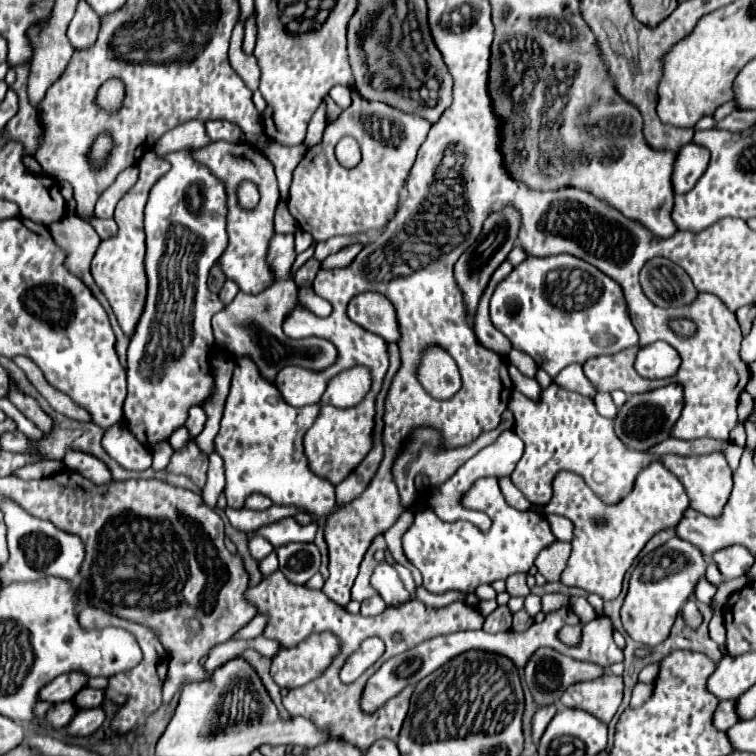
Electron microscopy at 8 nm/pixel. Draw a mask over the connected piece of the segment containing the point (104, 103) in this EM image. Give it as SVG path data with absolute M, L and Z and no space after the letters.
M108 78L96 94L96 106L106 112L118 112L126 98L126 88L120 78Z

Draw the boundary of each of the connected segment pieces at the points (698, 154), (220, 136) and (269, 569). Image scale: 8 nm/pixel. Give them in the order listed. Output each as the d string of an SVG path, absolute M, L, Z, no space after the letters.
M690 142L676 152L674 172L672 172L672 188L674 194L686 194L698 182L708 166L708 150Z
M210 120L204 124L206 134L210 140L226 140L226 142L238 142L242 138L242 130L226 120Z
M268 554L262 562L260 562L260 572L262 572L262 578L268 578L270 574L274 574L278 570L278 560L276 560L276 554Z

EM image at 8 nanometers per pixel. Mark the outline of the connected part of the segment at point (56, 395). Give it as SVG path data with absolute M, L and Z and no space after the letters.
M18 356L18 358L14 358L14 364L24 370L24 374L26 374L28 380L34 384L34 388L48 400L48 404L50 404L56 412L66 414L66 416L70 416L70 418L74 418L74 420L80 420L80 422L90 422L90 420L92 420L92 416L88 414L88 410L84 410L82 406L78 406L76 402L72 402L72 398L68 398L68 396L62 394L60 390L52 388L52 386L46 382L46 378L42 376L42 372L34 366L34 362L32 362L30 358Z

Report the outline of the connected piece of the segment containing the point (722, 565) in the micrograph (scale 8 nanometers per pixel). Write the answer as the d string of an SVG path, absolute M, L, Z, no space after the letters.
M730 546L728 550L716 552L712 556L712 560L718 564L718 570L722 572L722 576L726 580L732 580L732 578L746 574L752 568L754 556L748 554L748 550L744 550L744 546Z

